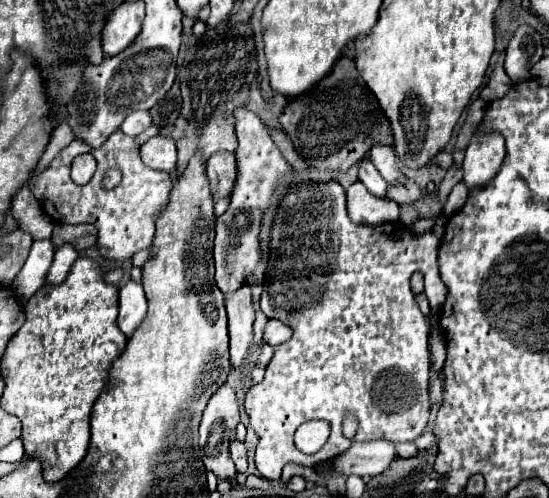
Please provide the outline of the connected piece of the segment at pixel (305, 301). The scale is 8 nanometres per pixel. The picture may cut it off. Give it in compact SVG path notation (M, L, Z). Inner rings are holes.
M312 183L312 185L300 185L296 189L292 189L284 199L282 205L278 209L276 215L276 223L272 229L272 241L270 241L270 261L268 261L268 269L266 269L266 281L264 281L264 293L260 299L260 307L266 313L268 319L280 319L286 325L290 325L294 329L294 335L276 347L276 353L272 357L272 361L266 367L266 377L262 379L262 383L256 383L248 389L246 393L246 413L250 417L250 425L254 427L254 431L260 437L260 443L256 447L256 465L258 465L258 473L264 479L280 479L280 473L288 461L300 463L300 465L308 465L314 467L318 463L330 461L332 457L342 455L346 449L350 449L350 445L354 441L372 441L372 439L386 439L386 441L414 441L418 435L424 433L424 427L428 423L428 415L430 415L430 399L428 399L428 381L430 381L430 351L428 351L428 323L424 319L424 315L418 311L418 303L410 291L410 275L414 271L422 271L424 273L424 281L426 281L426 296L429 300L431 309L441 309L448 295L448 287L444 285L442 277L440 277L440 269L438 269L438 241L432 235L432 231L424 233L422 237L414 237L412 233L408 233L404 229L404 225L398 223L384 223L378 227L368 227L368 225L356 225L348 219L346 215L346 199L344 199L344 191L338 183ZM352 413L358 419L358 431L354 435L354 439L344 437L342 433L342 423L344 423L344 415ZM312 419L324 419L330 423L332 433L326 441L326 445L314 453L314 455L304 455L300 451L296 451L294 445L294 433L296 429Z

